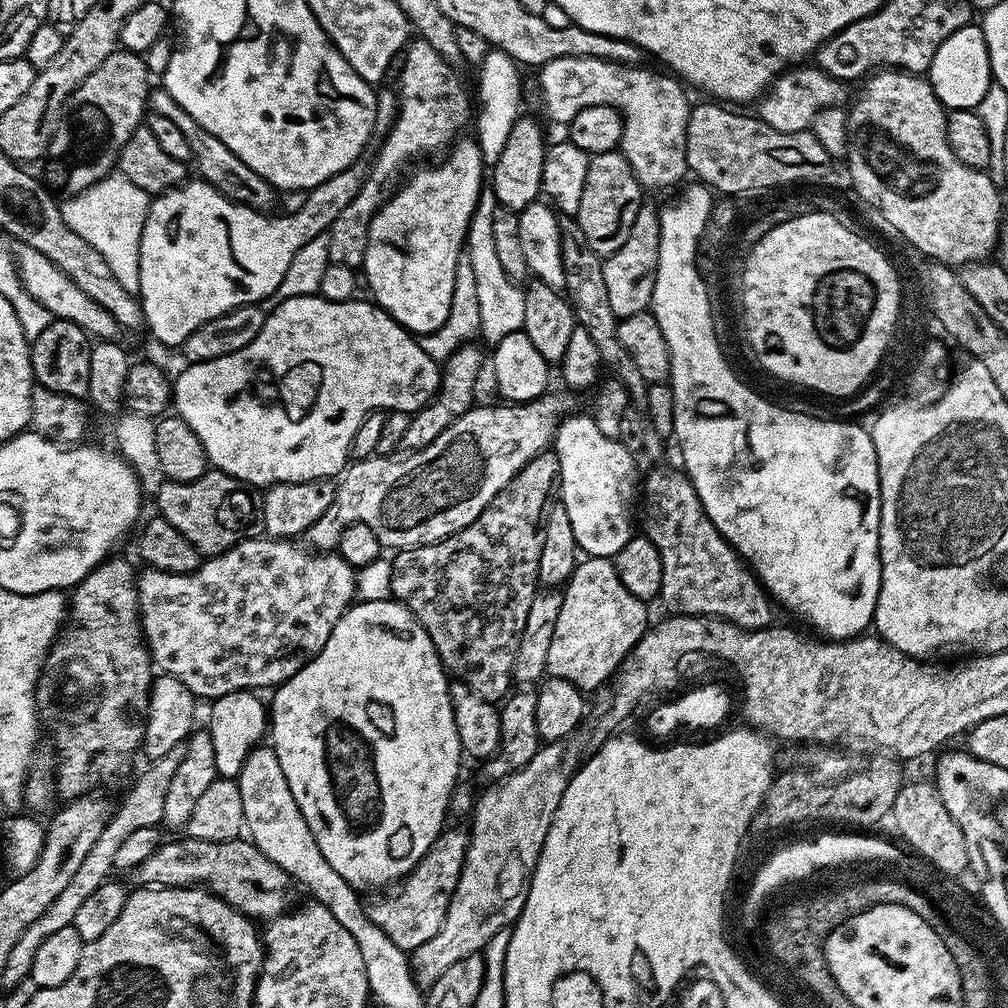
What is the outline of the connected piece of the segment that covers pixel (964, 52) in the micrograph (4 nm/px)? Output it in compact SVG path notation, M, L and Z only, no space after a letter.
M969 22L965 28L954 30L954 34L938 46L938 54L934 54L934 62L930 62L926 79L945 109L979 109L982 98L986 98L986 90L994 83L990 54L987 53L986 38L979 23Z

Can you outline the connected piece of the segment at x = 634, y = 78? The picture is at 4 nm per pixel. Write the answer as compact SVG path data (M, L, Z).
M567 56L554 58L539 69L540 92L544 95L544 108L554 123L566 126L578 114L578 110L586 110L590 106L610 106L616 108L624 119L622 138L618 151L624 155L626 162L634 170L641 189L672 188L688 172L686 162L686 126L690 103L684 93L685 85L675 75L655 72L652 68L644 68L635 64L619 64L613 60L590 58L589 56Z

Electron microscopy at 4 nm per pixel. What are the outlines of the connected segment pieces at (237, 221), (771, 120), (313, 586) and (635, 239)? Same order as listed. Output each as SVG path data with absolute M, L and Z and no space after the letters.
M357 162L349 166L346 170L342 170L338 174L334 174L326 182L322 182L316 188L311 189L307 193L308 196L300 204L297 212L292 212L289 216L268 216L267 211L248 208L244 204L234 202L230 198L218 191L214 186L210 186L199 178L185 179L184 183L177 184L175 188L169 188L167 192L161 192L149 203L148 213L146 214L146 222L142 226L142 242L140 243L140 290L138 299L140 307L144 309L144 324L146 328L152 331L152 336L160 344L173 344L179 346L186 342L186 338L190 338L190 334L194 334L194 330L198 330L198 326L202 326L206 322L210 322L210 318L218 318L222 314L226 314L230 310L234 310L238 306L246 306L247 304L259 304L268 295L274 294L278 290L279 283L286 275L286 270L290 267L291 259L294 254L301 250L306 242L310 242L312 238L327 233L328 227L334 222L334 218L338 218L338 214L342 214L342 209L355 198L358 190L364 185L364 179L368 177L369 165L364 162Z
M792 66L780 73L771 84L768 85L767 92L759 97L758 115L762 122L766 122L766 126L774 126L774 130L782 130L783 132L806 132L812 127L812 120L816 117L816 113L821 112L823 108L839 108L847 105L850 100L850 92L848 96L849 85L838 78L830 78L830 74L826 74L821 68L815 66Z
M271 538L240 540L233 548L228 548L225 552L221 552L220 555L207 557L208 588L196 588L200 584L201 573L199 571L185 574L182 572L163 572L162 569L151 566L145 567L145 572L141 571L136 581L138 620L142 625L142 636L146 641L146 647L155 667L161 673L181 680L192 691L193 696L197 698L203 698L203 696L215 698L225 696L231 692L261 690L260 688L272 690L279 685L285 684L294 674L298 674L298 670L302 670L302 666L308 660L314 659L322 650L322 646L326 646L326 638L330 638L338 618L342 618L344 611L353 603L356 596L357 569L351 568L335 551L309 551L307 547L301 546L299 548L296 544L299 543L292 540L273 540Z
M641 206L638 214L634 218L634 226L630 226L630 234L614 254L603 257L603 281L606 284L607 301L610 302L610 308L614 314L623 318L633 316L639 312L645 311L652 303L654 294L654 282L656 281L656 271L658 270L658 246L660 245L660 214L654 207Z

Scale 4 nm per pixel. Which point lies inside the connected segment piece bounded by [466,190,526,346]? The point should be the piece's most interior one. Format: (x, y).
(501, 301)

